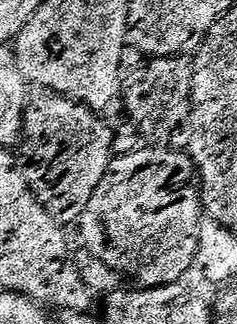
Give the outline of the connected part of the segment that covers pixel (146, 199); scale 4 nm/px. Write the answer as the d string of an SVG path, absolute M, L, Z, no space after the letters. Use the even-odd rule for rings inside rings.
M143 146L143 151L111 158L106 176L100 181L88 209L80 220L85 250L96 253L104 265L112 265L127 280L135 279L142 287L163 287L185 280L186 270L195 266L194 254L198 248L198 221L204 208L196 186L194 160L182 149Z

